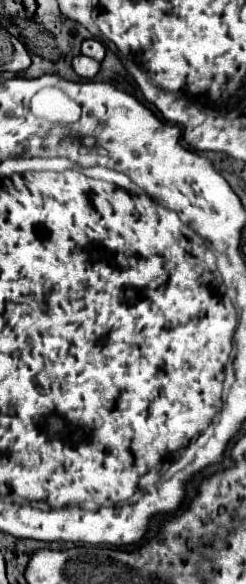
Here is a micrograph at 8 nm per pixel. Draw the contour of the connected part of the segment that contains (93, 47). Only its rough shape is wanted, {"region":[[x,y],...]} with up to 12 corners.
{"region":[[96,38],[82,42],[82,54],[98,62],[104,58],[104,46]]}

